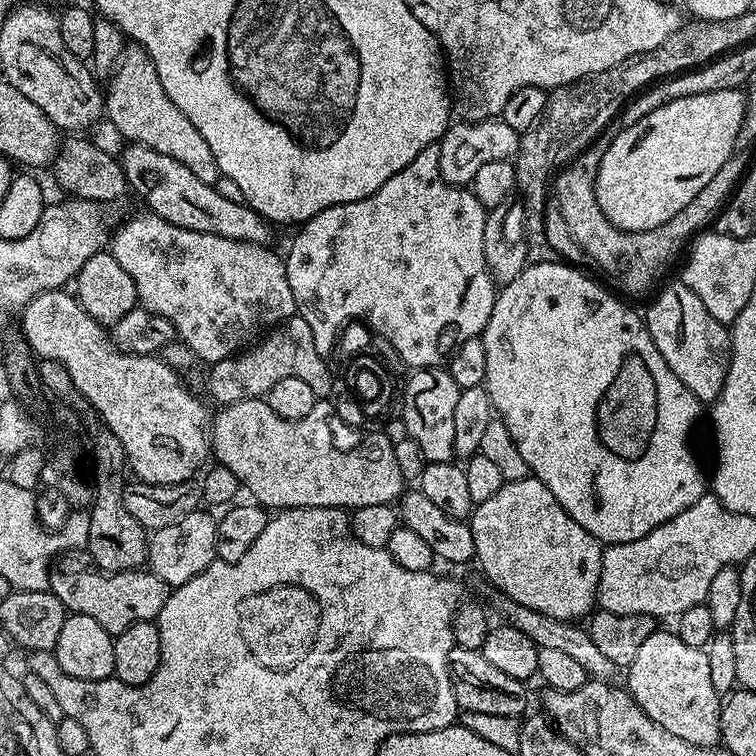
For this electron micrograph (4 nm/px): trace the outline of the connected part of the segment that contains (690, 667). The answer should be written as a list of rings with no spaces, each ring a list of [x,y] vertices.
[[[657,630],[638,646],[634,662],[626,669],[628,684],[626,691],[631,694],[662,730],[670,730],[677,738],[694,742],[694,746],[717,746],[720,739],[721,693],[714,690],[710,682],[710,666],[706,663],[706,651],[686,646],[675,631]]]

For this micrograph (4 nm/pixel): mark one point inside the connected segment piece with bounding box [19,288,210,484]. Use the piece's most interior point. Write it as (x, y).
(162, 425)

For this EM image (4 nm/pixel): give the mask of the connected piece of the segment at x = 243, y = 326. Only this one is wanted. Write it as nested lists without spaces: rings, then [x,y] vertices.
[[[149,212],[143,215],[126,221],[113,231],[110,251],[118,266],[134,278],[137,301],[149,312],[169,320],[176,328],[177,337],[192,351],[197,361],[205,360],[205,365],[211,366],[222,358],[235,356],[261,334],[297,315],[281,253],[271,252],[271,247],[263,244],[185,230]]]

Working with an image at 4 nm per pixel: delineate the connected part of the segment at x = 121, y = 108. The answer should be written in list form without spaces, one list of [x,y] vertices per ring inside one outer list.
[[[129,43],[107,84],[103,93],[103,115],[107,123],[120,131],[125,141],[150,146],[150,150],[158,150],[158,154],[170,154],[170,158],[178,158],[182,166],[187,166],[207,184],[216,184],[221,179],[218,162],[214,162],[214,154],[210,154],[206,138],[202,138],[202,134],[194,130],[190,118],[186,118],[186,114],[182,114],[182,110],[170,102],[170,94],[162,90],[162,78],[158,78],[158,70],[154,70],[154,62],[144,48]]]

